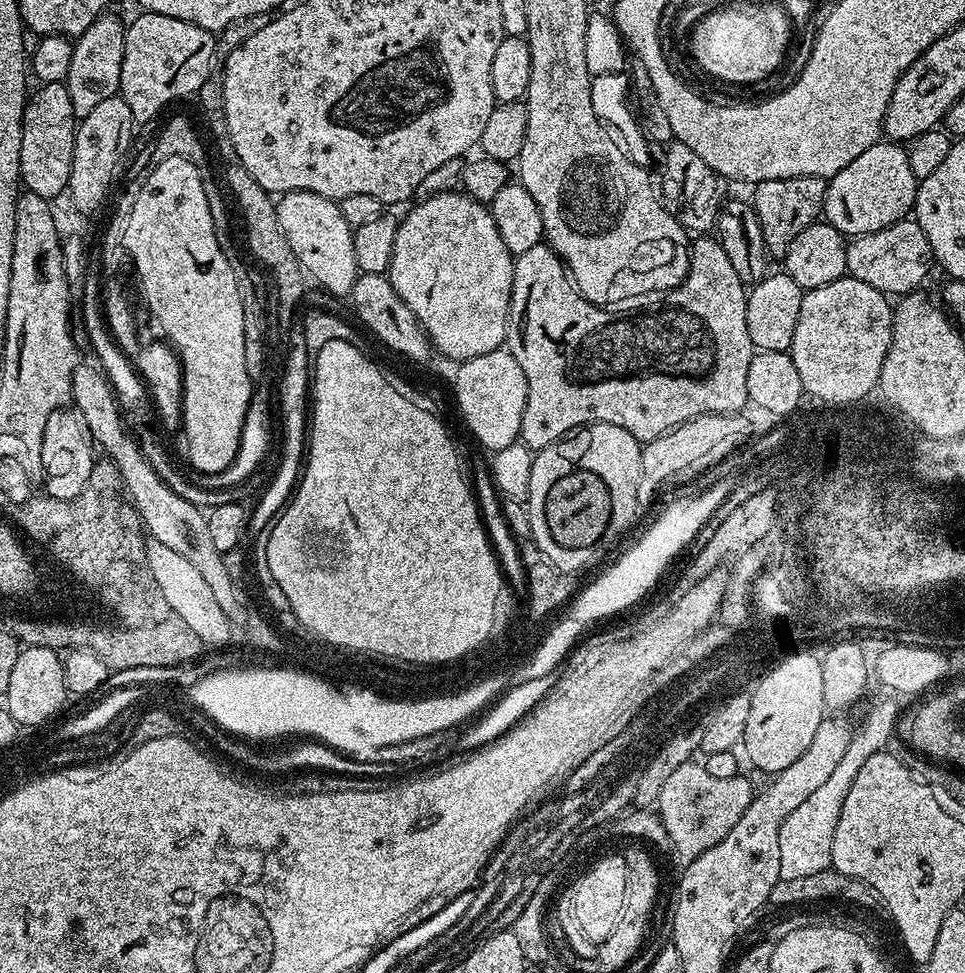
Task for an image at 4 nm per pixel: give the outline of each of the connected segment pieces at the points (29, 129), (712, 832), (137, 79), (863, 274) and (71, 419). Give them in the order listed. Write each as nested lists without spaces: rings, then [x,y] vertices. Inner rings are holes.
[[[67,83],[40,84],[37,92],[27,97],[22,122],[20,147],[20,183],[27,191],[55,201],[65,195],[70,166],[74,158],[74,138],[78,118],[70,106]]]
[[[689,762],[678,766],[670,778],[666,778],[666,786],[662,786],[658,801],[658,815],[666,826],[666,834],[670,834],[672,852],[681,860],[681,865],[688,865],[734,830],[738,818],[746,814],[754,795],[754,787],[741,774],[734,778],[713,778],[704,769],[703,763]]]
[[[141,11],[139,15],[126,28],[126,54],[122,54],[118,93],[126,106],[130,106],[130,114],[137,125],[154,119],[167,104],[199,93],[213,71],[217,42],[213,33],[185,20],[157,12]]]
[[[914,218],[899,220],[865,236],[853,236],[847,241],[847,246],[847,275],[858,278],[858,282],[866,282],[866,286],[874,286],[874,290],[892,298],[917,291],[920,283],[927,278],[928,271],[934,268],[930,242],[926,242],[926,234],[922,234],[922,226]]]
[[[65,406],[52,412],[43,432],[41,462],[46,480],[45,495],[60,501],[76,499],[90,485],[96,463],[96,445],[86,418],[75,406]]]

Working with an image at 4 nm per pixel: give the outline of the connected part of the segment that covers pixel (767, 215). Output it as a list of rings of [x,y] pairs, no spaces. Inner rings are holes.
[[[823,176],[761,180],[755,185],[756,197],[751,197],[750,203],[755,208],[765,250],[769,257],[783,258],[786,250],[790,250],[790,242],[794,242],[794,238],[798,238],[798,234],[802,234],[806,226],[817,223],[824,206],[824,195],[827,189],[828,185]]]

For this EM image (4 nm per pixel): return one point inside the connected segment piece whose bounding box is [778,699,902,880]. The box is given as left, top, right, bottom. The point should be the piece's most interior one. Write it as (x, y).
(806, 838)

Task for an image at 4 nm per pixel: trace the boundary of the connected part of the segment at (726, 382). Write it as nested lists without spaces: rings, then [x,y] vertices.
[[[700,234],[691,241],[688,254],[688,273],[686,278],[677,288],[663,293],[660,305],[653,312],[644,312],[641,316],[619,316],[619,311],[608,306],[591,304],[576,291],[563,261],[556,252],[542,242],[532,249],[526,250],[526,254],[515,257],[512,261],[512,293],[510,294],[510,306],[508,307],[508,335],[506,347],[522,366],[522,374],[526,374],[526,410],[522,410],[522,426],[520,427],[520,440],[531,450],[539,450],[550,446],[554,441],[561,439],[573,430],[584,427],[585,424],[613,424],[622,426],[622,430],[630,430],[634,438],[641,442],[647,442],[666,434],[671,428],[677,428],[679,424],[685,424],[699,416],[705,416],[713,412],[734,412],[737,414],[745,411],[744,404],[749,403],[746,390],[746,374],[750,370],[750,362],[754,355],[754,349],[750,342],[750,330],[746,330],[746,302],[748,294],[746,282],[738,278],[738,270],[730,263],[726,250],[722,250],[719,239],[708,234]]]

